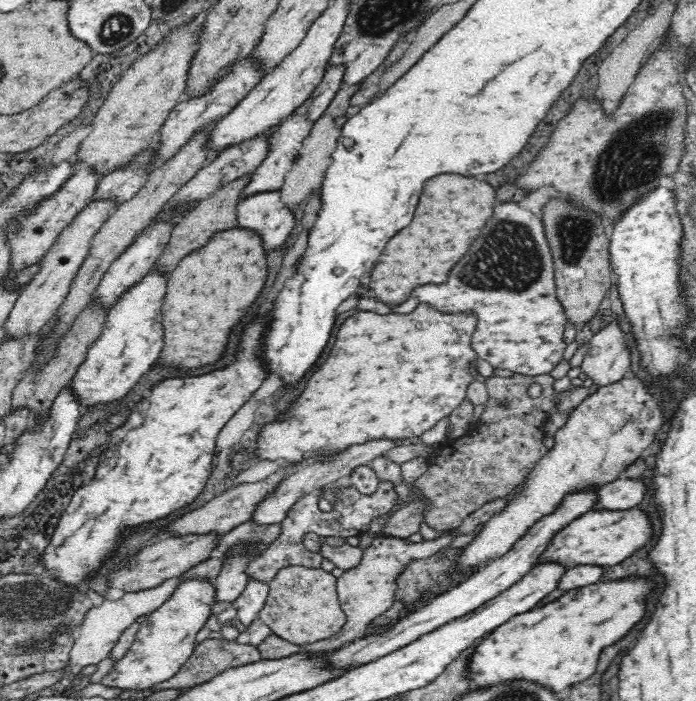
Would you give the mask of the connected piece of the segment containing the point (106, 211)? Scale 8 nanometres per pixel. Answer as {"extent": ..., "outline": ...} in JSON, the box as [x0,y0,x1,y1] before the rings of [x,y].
{"extent":[6,198,119,337],"outline":[[[113,198],[94,200],[74,216],[74,220],[62,230],[54,246],[40,260],[38,274],[24,286],[10,316],[6,320],[6,337],[16,335],[37,335],[39,328],[59,310],[64,298],[70,292],[70,286],[76,279],[78,272],[86,261],[93,237],[108,221],[108,218],[119,208],[119,204]]]}

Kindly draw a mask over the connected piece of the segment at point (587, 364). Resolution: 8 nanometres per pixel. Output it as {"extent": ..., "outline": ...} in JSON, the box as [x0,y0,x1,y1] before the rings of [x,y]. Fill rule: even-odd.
{"extent":[579,322,630,389],"outline":[[[610,322],[608,327],[598,332],[588,344],[586,354],[579,366],[581,375],[585,374],[585,378],[590,378],[594,384],[593,389],[598,389],[616,384],[618,380],[628,376],[628,368],[630,368],[630,356],[624,343],[624,334],[615,322]]]}

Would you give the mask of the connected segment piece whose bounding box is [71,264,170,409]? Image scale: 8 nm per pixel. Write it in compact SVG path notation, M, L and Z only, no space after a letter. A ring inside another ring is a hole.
M155 264L142 280L130 286L109 308L102 334L89 347L86 360L78 367L71 381L74 394L78 395L83 409L125 395L149 371L150 365L158 361L164 346L160 310L169 279L169 274L161 272Z

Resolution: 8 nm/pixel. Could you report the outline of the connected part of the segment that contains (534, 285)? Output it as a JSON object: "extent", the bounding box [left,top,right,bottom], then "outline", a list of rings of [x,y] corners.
{"extent":[392,204,567,377],"outline":[[[502,204],[500,208],[494,210],[492,218],[488,220],[486,228],[482,228],[482,234],[474,240],[474,244],[470,246],[470,250],[466,252],[466,256],[462,256],[462,260],[458,260],[458,264],[450,270],[448,274],[448,280],[444,284],[426,284],[426,286],[418,286],[412,296],[402,302],[400,306],[394,306],[392,312],[394,314],[410,314],[416,310],[416,306],[420,302],[428,302],[432,308],[436,310],[442,310],[442,312],[462,312],[462,311],[476,311],[476,318],[480,320],[476,326],[476,332],[474,332],[472,338],[472,348],[476,351],[476,354],[482,360],[490,363],[495,369],[502,368],[502,370],[512,370],[516,375],[526,375],[529,377],[535,377],[540,375],[548,374],[551,370],[554,370],[558,366],[558,362],[562,360],[562,353],[564,352],[564,331],[567,324],[566,317],[563,313],[562,305],[558,300],[556,289],[555,289],[555,277],[554,268],[552,268],[552,256],[550,256],[550,248],[548,248],[548,242],[546,242],[546,236],[544,236],[544,224],[528,210],[522,210],[518,208],[516,204]]]}

